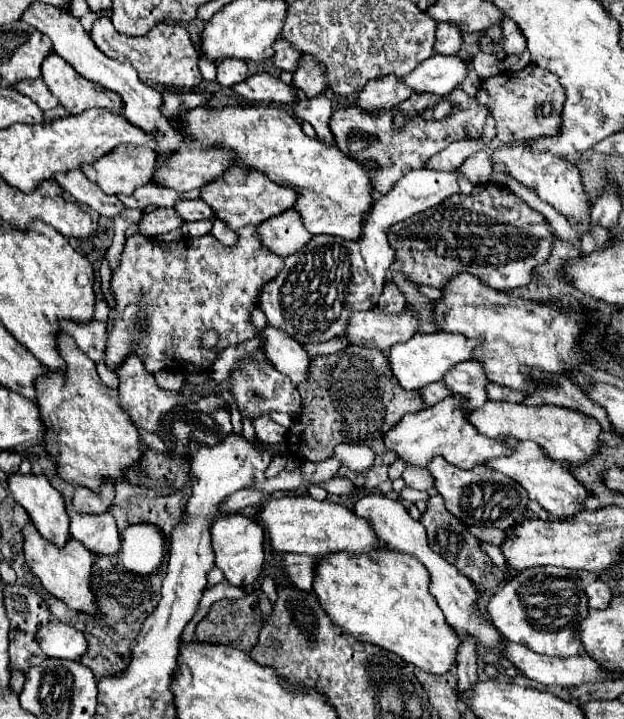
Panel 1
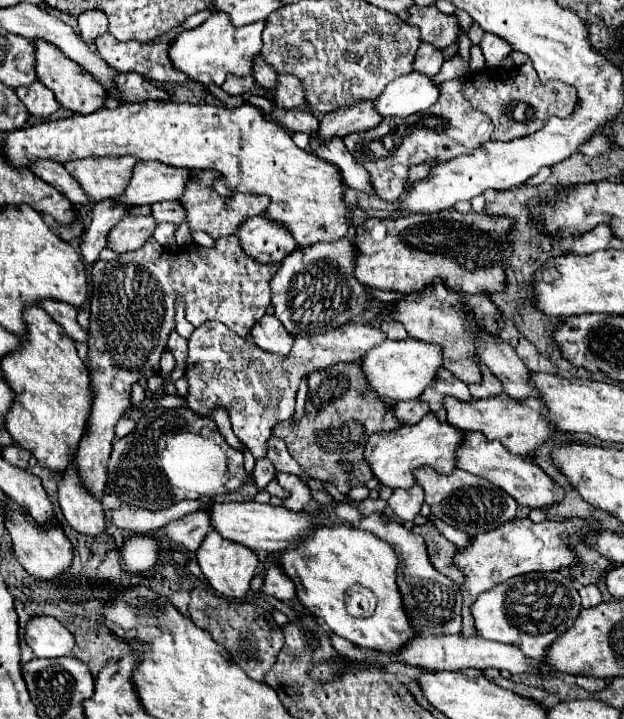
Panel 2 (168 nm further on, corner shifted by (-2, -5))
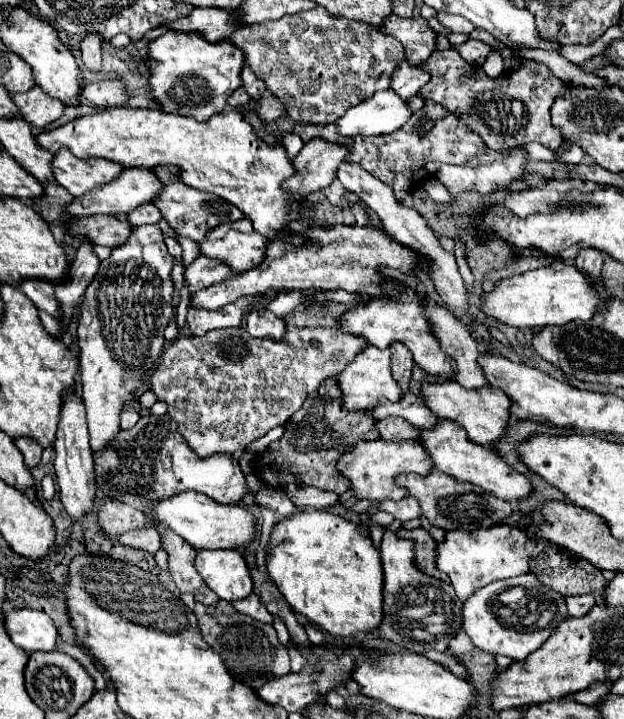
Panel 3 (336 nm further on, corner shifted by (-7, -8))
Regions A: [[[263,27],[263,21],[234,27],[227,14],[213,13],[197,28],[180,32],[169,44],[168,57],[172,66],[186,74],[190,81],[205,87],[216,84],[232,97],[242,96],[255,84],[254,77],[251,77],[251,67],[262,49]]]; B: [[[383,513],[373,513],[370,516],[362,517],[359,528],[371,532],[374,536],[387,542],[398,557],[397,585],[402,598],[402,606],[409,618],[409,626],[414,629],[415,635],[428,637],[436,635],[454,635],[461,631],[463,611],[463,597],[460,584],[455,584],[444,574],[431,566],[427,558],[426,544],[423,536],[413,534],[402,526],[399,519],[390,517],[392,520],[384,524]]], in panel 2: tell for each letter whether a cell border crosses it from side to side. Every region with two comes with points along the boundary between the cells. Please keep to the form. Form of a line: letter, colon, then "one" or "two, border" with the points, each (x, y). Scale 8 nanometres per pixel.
A: two, border (250, 76), (235, 76), (229, 73), (224, 78), (221, 86)
B: one

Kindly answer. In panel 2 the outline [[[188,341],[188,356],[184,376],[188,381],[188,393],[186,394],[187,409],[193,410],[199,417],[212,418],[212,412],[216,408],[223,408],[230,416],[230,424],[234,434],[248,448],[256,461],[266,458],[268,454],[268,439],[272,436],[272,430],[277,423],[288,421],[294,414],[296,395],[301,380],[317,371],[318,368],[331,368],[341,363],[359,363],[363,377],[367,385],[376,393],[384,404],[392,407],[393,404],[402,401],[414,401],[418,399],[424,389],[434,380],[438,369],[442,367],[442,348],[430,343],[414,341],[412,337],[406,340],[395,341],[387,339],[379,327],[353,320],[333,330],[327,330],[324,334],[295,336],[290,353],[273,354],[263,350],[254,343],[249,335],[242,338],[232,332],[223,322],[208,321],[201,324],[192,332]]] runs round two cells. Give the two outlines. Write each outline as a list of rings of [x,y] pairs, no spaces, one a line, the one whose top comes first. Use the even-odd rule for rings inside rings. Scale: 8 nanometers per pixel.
[[[353,320],[324,334],[295,336],[290,353],[282,355],[263,350],[250,335],[247,338],[236,335],[223,322],[208,321],[187,339],[188,356],[183,373],[188,381],[187,409],[208,418],[212,418],[216,408],[226,410],[234,434],[256,461],[261,461],[268,454],[266,442],[274,426],[293,416],[298,387],[305,376],[318,368],[359,363],[367,350],[386,339],[379,327]]]
[[[412,337],[395,341],[386,339],[378,346],[371,347],[359,362],[359,369],[367,380],[367,385],[384,404],[392,407],[402,401],[418,399],[424,389],[434,380],[442,367],[442,348],[430,343],[414,341]]]

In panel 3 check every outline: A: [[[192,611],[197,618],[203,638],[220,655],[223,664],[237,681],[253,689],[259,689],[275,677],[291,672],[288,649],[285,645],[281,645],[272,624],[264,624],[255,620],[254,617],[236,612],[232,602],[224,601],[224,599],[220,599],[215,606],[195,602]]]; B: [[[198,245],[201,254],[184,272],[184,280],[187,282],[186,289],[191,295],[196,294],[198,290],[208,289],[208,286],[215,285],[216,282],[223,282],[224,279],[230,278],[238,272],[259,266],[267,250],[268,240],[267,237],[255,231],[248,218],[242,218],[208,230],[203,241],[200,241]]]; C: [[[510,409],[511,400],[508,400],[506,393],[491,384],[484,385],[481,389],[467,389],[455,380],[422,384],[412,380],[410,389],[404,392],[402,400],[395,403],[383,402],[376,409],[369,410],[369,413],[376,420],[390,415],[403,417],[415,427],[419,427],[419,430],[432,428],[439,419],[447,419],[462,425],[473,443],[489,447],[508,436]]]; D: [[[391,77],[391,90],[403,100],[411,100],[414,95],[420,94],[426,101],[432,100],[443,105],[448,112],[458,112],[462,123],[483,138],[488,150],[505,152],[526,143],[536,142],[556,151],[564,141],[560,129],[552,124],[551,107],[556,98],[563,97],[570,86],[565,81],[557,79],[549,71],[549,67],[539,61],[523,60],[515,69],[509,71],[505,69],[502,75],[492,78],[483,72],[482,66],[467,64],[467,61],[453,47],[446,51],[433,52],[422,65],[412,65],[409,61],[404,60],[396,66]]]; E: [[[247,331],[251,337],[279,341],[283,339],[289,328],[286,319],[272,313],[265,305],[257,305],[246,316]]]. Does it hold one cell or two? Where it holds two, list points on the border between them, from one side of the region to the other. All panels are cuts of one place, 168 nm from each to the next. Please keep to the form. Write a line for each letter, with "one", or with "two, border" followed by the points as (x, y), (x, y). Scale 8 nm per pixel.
A: one
B: two, border (201, 254), (212, 259), (220, 259), (237, 272)
C: two, border (420, 384), (420, 392), (423, 395), (425, 404), (439, 418)
D: two, border (421, 65), (427, 70), (428, 79), (418, 93)
E: one

